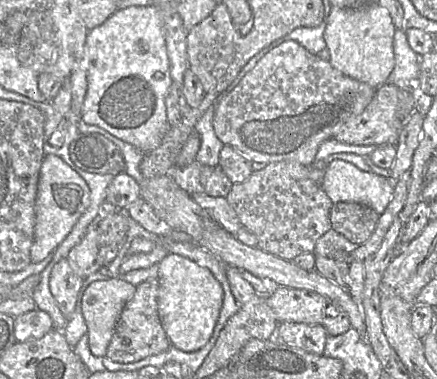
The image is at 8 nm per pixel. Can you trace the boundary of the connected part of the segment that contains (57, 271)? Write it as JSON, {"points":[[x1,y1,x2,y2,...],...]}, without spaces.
{"points":[[62,258,53,264,49,287,66,320,76,310,82,283,83,278,75,272,68,258]]}

